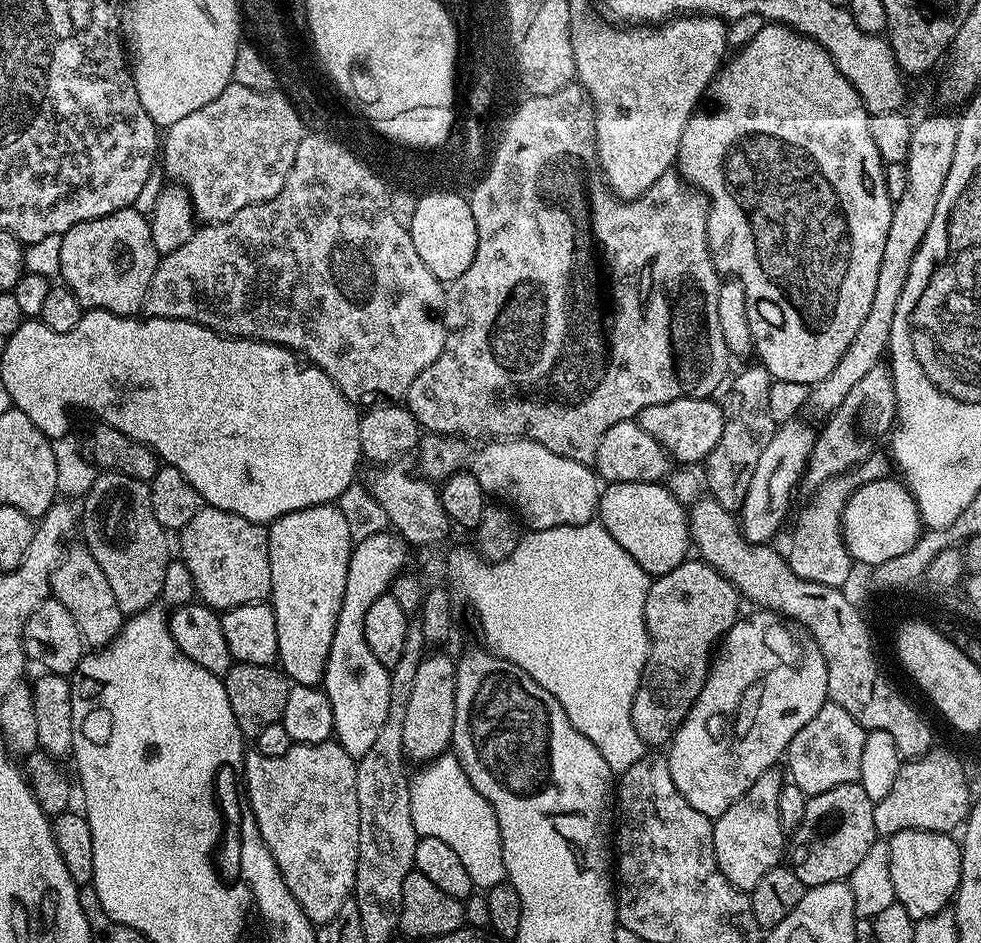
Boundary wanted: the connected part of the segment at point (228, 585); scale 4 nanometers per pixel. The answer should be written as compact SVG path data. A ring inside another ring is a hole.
M202 506L190 522L180 529L179 559L194 578L199 603L227 610L267 601L272 594L268 529L238 514Z

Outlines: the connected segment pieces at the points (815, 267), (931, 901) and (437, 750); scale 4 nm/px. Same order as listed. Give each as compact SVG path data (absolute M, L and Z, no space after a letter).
M771 22L765 23L764 28L758 30L758 34L754 34L754 38L750 38L750 42L746 42L721 67L706 96L708 100L712 99L712 105L693 112L686 122L675 167L693 189L703 192L708 198L708 249L721 277L740 280L746 290L752 347L755 355L760 355L759 363L773 380L816 385L834 370L834 366L838 366L838 358L842 358L846 346L854 342L858 326L862 326L866 314L870 314L870 302L874 299L874 286L878 282L878 266L882 266L882 249L886 246L886 234L890 234L894 202L886 190L886 163L871 137L870 113L864 109L858 90L850 86L842 70L834 66L834 58L830 58L828 51L817 40L795 32L785 24Z
M910 830L887 837L887 841L896 903L915 921L945 911L953 903L962 874L961 845L957 837L946 832Z
M436 650L425 655L418 666L418 678L414 678L414 690L410 690L410 702L406 702L406 719L402 722L404 755L409 761L427 762L449 751L454 734L454 706L456 705L455 659Z

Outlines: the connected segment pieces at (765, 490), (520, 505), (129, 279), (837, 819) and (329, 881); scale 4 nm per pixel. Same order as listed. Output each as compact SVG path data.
M800 423L777 427L774 438L770 438L770 442L766 442L766 450L762 450L762 458L758 458L758 466L754 469L754 478L750 478L750 486L742 497L741 504L744 505L738 511L738 523L745 538L752 544L767 544L773 539L771 536L783 526L792 508L792 495L801 487L817 433Z
M432 434L423 441L423 448L419 471L427 479L442 482L455 472L472 472L485 493L514 510L529 529L586 524L597 515L602 481L595 471L589 465L554 454L554 450L546 450L546 446L533 440L496 438L473 447L463 438Z
M139 207L123 208L102 218L75 224L60 237L59 279L78 298L81 309L101 308L119 316L136 316L144 308L144 297L148 294L150 278L154 278L158 253L152 237L149 217L139 212Z
M859 782L834 786L822 794L808 797L806 814L791 833L787 863L798 874L805 889L822 886L826 882L847 881L852 872L866 858L866 850L877 840L874 830L873 797L862 790Z
M335 742L327 744L293 744L286 754L270 758L255 750L244 757L243 787L252 808L258 830L290 890L302 906L306 918L319 926L338 914L356 886L358 866L358 778L357 761Z

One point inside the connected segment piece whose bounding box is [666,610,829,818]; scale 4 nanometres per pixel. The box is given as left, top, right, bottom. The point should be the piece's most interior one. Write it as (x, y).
(770, 680)

